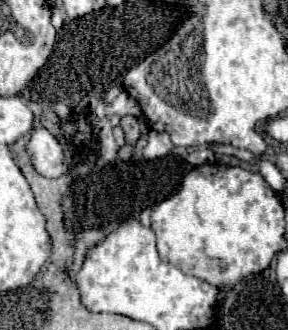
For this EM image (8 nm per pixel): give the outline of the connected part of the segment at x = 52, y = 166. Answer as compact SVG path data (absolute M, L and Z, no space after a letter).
M46 128L32 130L28 150L32 154L36 172L42 174L44 178L60 178L70 170L60 142Z

